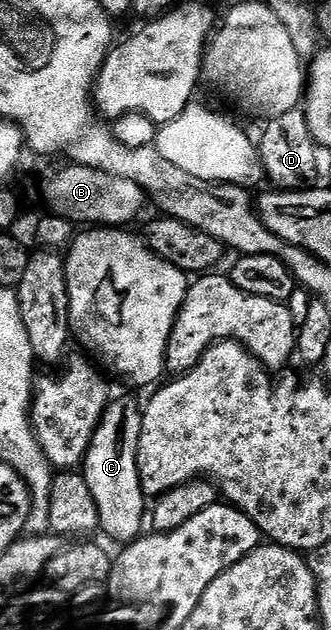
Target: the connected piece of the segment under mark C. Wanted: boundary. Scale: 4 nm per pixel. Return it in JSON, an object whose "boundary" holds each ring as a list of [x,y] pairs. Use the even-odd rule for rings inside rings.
{"boundary":[[[114,397],[105,409],[83,464],[87,488],[91,488],[95,508],[99,508],[100,529],[120,544],[142,537],[144,526],[147,526],[147,499],[139,480],[137,463],[142,413],[142,407],[139,402],[137,406],[135,399]]]}

